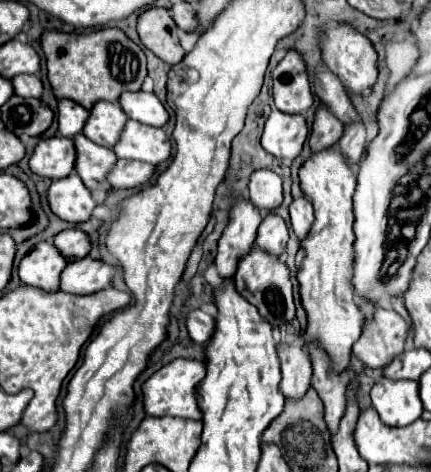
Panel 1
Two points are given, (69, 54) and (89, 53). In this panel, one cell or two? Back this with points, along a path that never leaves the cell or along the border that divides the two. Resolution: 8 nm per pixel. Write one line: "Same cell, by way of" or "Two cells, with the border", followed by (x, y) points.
Same cell, by way of (79, 50)

